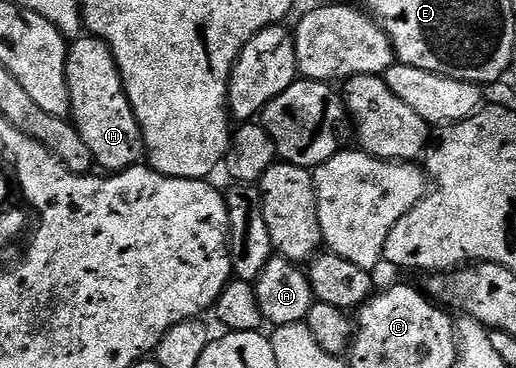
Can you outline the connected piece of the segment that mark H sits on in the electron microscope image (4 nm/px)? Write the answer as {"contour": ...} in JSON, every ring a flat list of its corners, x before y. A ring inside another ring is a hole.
{"contour":[[88,33,80,39,74,39,67,47,67,89,71,93,71,122,77,128,79,137,83,137,83,145,91,149,93,162,98,168,109,173,125,171,128,167,136,167,142,162,145,141,141,137,141,126,131,109,131,101,125,92,125,83,113,59,111,49,102,39]]}

